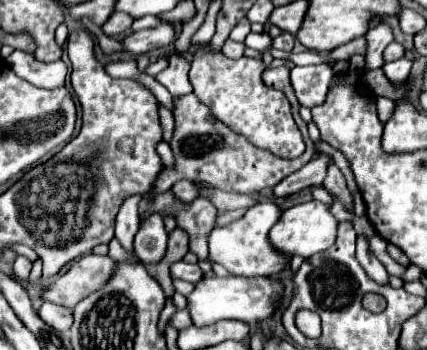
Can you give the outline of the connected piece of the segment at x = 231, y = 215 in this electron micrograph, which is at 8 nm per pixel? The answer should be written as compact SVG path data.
M249 208L245 209L237 209L234 211L229 211L224 214L218 215L216 219L216 227L222 227L228 224L231 224L231 222L241 218L245 212L247 212Z

